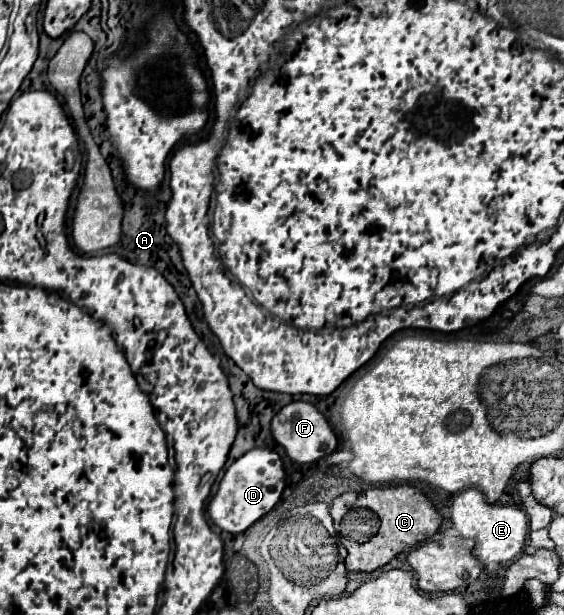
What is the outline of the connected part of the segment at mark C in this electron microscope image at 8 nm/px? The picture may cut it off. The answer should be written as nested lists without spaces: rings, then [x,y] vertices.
[[[409,484],[389,486],[389,488],[369,488],[365,492],[341,494],[339,498],[333,500],[333,506],[331,506],[331,516],[335,520],[335,526],[339,528],[343,516],[355,508],[371,508],[373,512],[377,512],[381,526],[379,526],[379,532],[365,544],[357,544],[349,538],[341,538],[341,544],[349,552],[347,560],[345,560],[347,570],[353,570],[353,572],[373,572],[377,568],[383,568],[395,556],[415,548],[419,542],[431,538],[443,522],[441,514],[435,510],[433,502],[421,490],[417,490],[415,486],[409,486]]]

